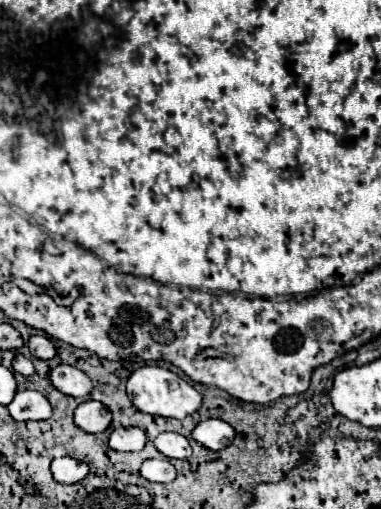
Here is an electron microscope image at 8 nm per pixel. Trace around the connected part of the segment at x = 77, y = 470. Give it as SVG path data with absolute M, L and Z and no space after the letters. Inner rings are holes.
M70 456L54 458L52 460L52 474L54 474L54 480L60 484L76 484L88 474L88 466L80 460L70 458Z

